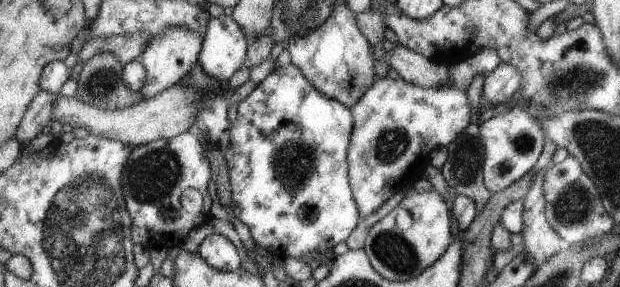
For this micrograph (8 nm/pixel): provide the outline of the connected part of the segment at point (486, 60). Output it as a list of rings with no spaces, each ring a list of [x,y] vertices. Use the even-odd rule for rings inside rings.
[[[491,47],[484,48],[477,55],[459,60],[447,66],[448,80],[439,87],[428,88],[405,81],[398,77],[391,79],[381,73],[375,83],[365,93],[359,103],[352,107],[354,113],[354,130],[351,136],[348,151],[348,164],[350,169],[350,184],[354,191],[355,201],[358,203],[362,218],[366,218],[378,211],[390,197],[395,194],[395,187],[401,187],[401,181],[417,180],[425,165],[429,165],[431,153],[437,147],[446,146],[461,133],[461,130],[469,124],[470,104],[465,91],[473,81],[475,75],[484,77],[497,67],[500,59]]]

